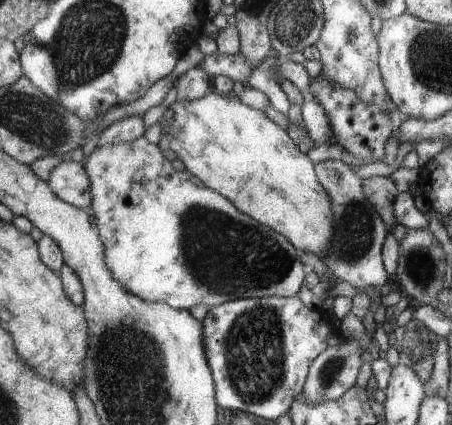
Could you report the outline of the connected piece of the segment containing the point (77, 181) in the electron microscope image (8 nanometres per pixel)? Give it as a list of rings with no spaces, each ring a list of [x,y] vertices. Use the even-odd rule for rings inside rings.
[[[62,161],[51,170],[46,182],[67,204],[84,209],[92,203],[89,176],[80,162]]]

